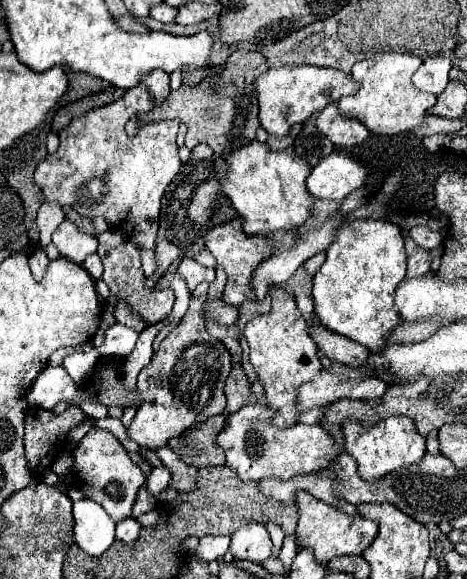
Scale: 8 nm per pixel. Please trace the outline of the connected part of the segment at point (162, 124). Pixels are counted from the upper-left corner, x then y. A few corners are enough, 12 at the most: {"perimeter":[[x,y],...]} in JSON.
{"perimeter":[[153,71],[75,117],[35,169],[45,201],[119,225],[155,273],[179,121],[125,123],[169,95]]}

